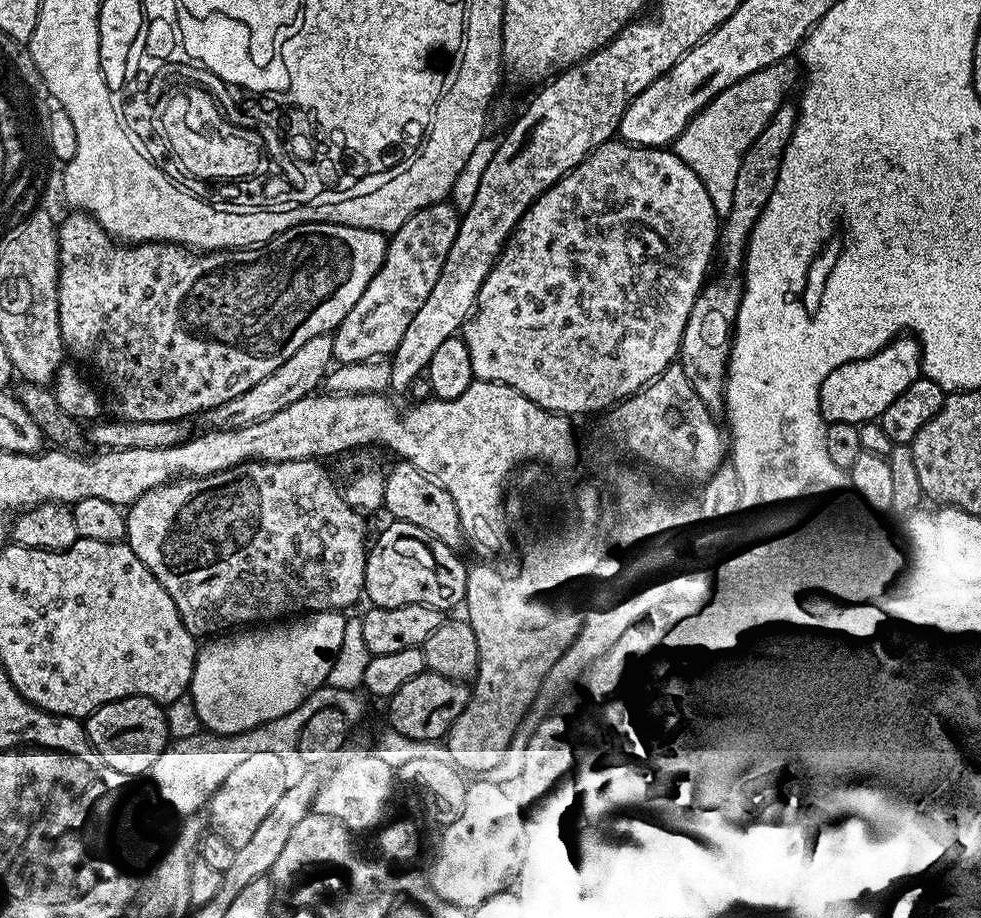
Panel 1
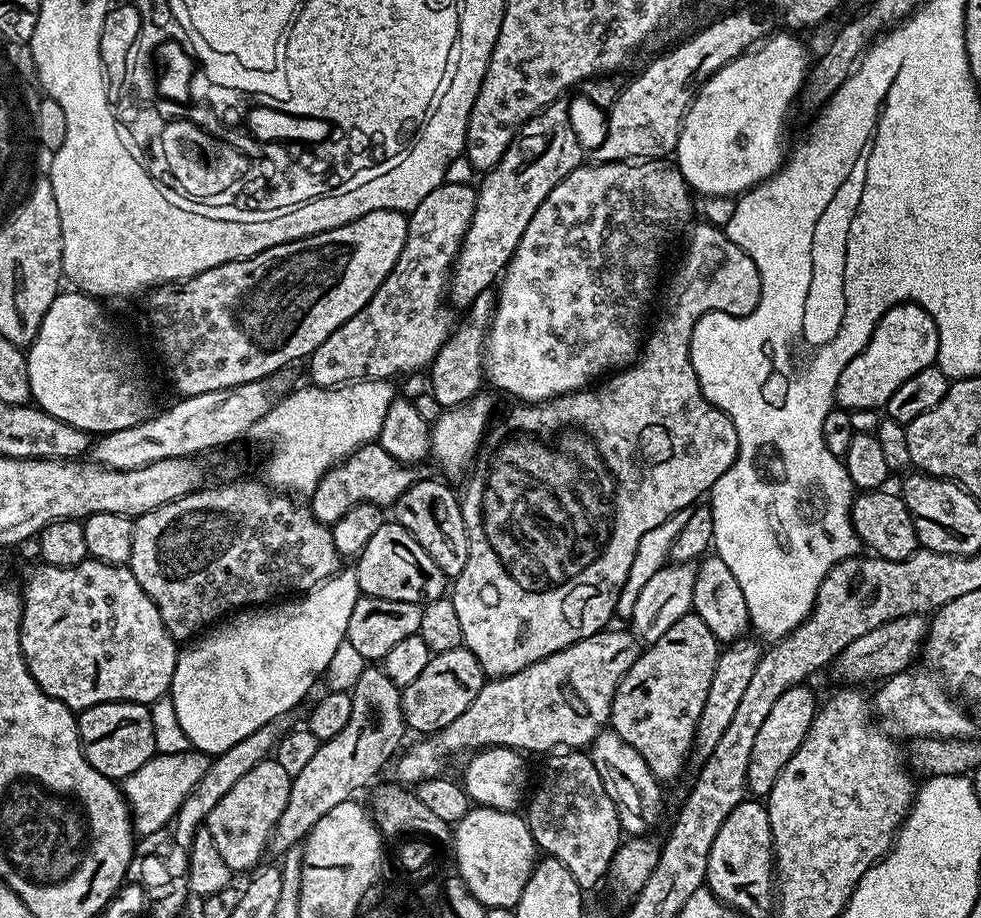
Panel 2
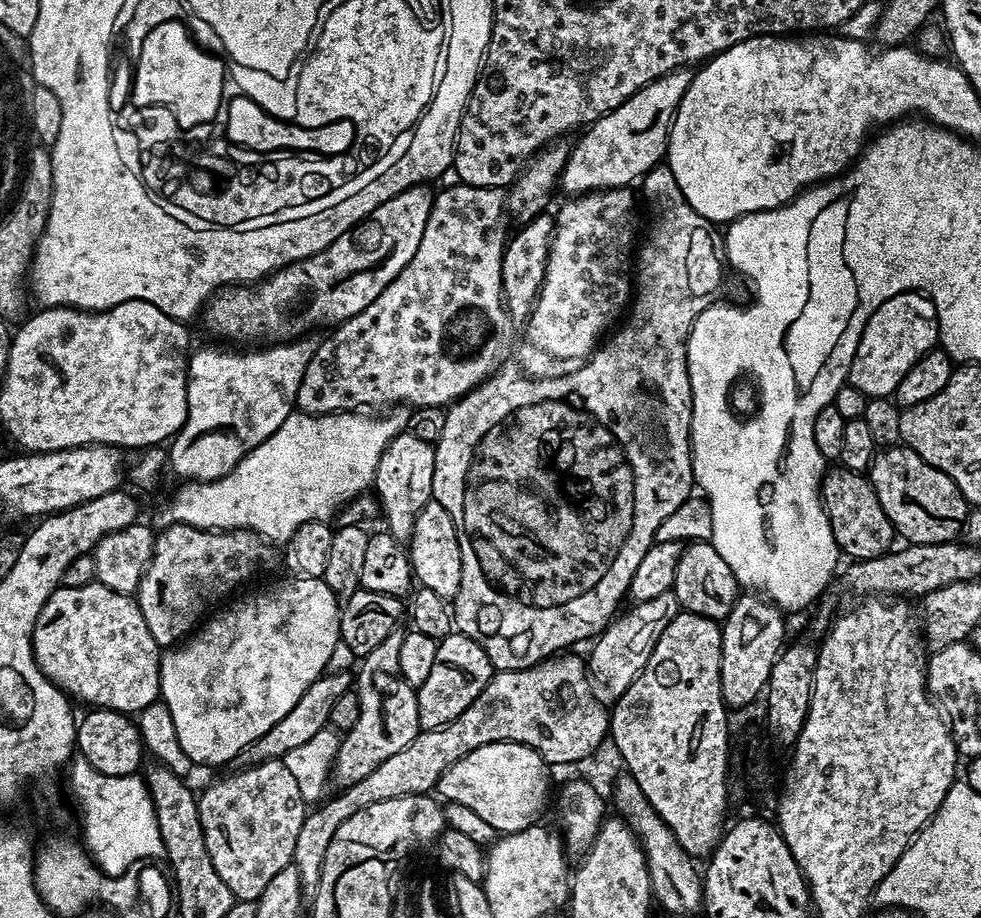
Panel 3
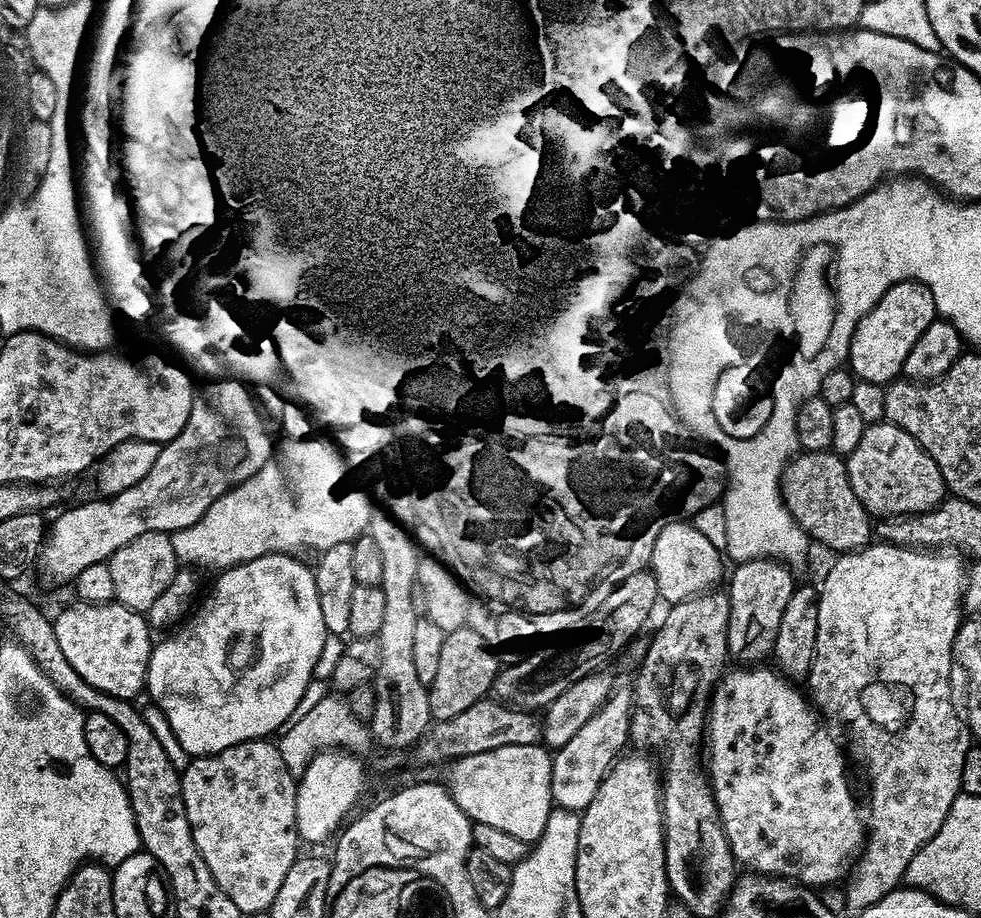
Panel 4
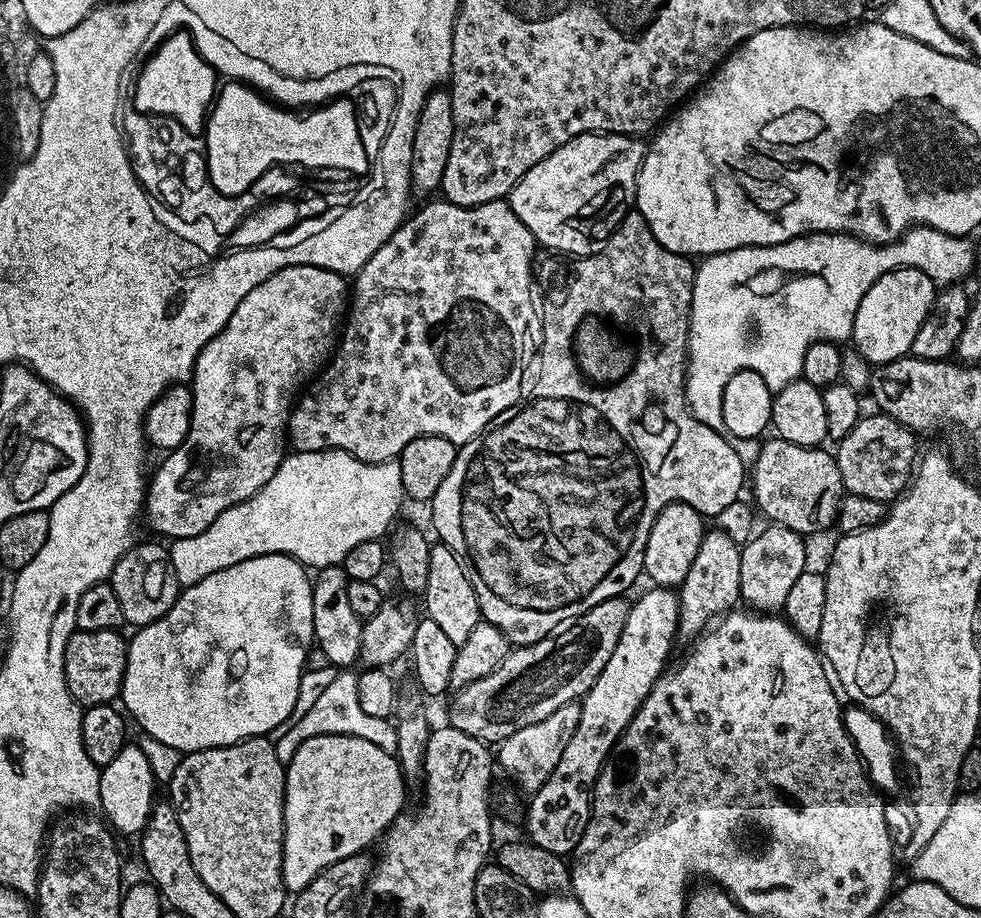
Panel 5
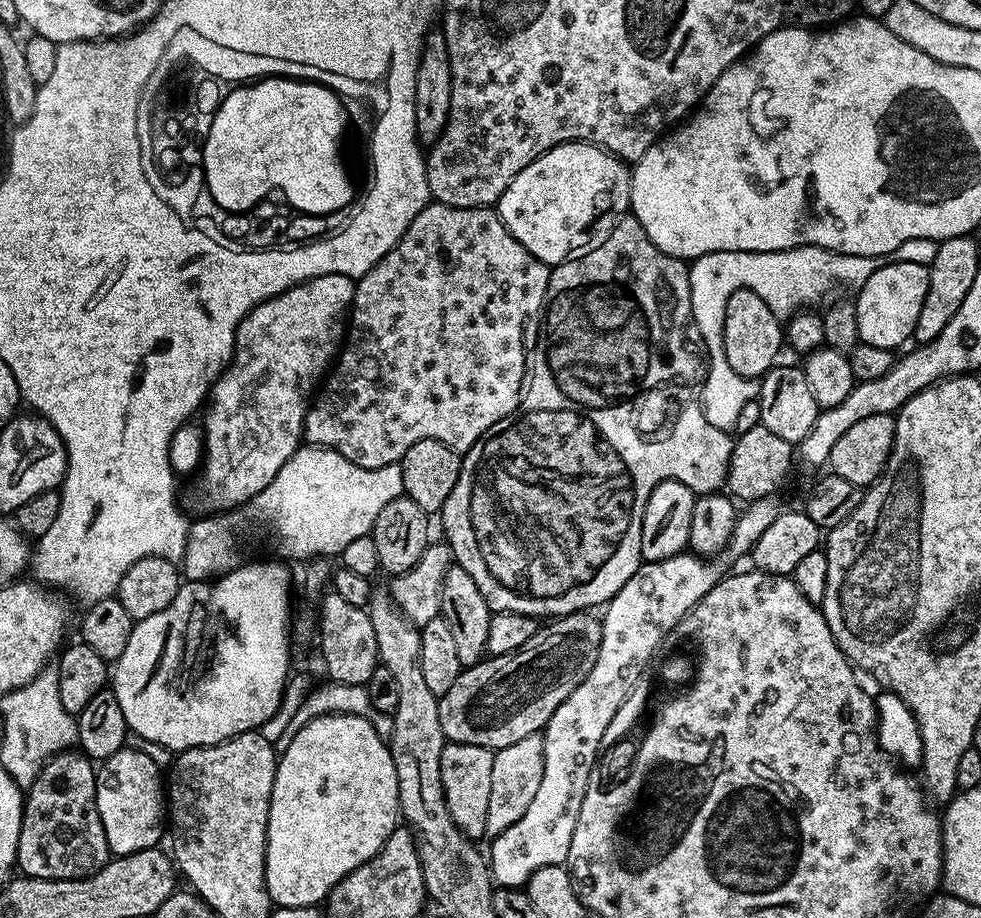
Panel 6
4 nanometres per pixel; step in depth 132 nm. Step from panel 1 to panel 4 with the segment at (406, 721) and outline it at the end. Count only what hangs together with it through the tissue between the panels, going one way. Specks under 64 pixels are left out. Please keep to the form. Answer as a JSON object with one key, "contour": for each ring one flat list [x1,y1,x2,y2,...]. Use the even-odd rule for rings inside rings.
{"contour":[[470,626,445,635,434,682,427,685,433,721,454,718,462,714,462,710,470,710,474,702,485,699,493,691,496,674,502,667,501,661,496,661,495,655,497,653,484,641,482,634,478,634,478,630]]}

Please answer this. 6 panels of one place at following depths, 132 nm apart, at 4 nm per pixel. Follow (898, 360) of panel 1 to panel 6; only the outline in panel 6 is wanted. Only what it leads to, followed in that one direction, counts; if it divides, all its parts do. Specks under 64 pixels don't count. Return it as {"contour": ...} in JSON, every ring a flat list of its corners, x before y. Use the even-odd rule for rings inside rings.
{"contour":[[913,260,886,262,870,278,859,285,860,297,855,297,859,343,879,348,899,349,899,344,913,339,918,326,922,302,926,302,929,265]]}

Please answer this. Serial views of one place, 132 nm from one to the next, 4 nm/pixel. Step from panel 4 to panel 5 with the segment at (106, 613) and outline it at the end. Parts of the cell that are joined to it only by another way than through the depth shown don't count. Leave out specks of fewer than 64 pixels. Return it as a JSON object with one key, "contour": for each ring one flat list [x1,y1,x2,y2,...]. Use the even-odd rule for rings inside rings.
{"contour":[[79,630,72,633,66,646,64,655,64,673,70,694,82,706,93,704,112,704,121,695,124,686,124,671,128,661,128,640,120,637,119,631,94,630,93,632,81,632]]}

